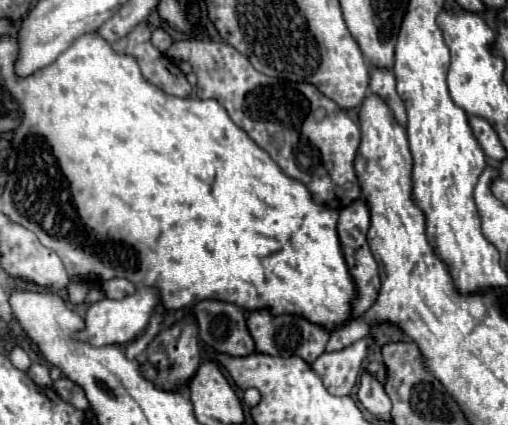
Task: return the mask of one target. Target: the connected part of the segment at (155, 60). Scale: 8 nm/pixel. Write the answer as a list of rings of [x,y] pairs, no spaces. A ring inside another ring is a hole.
[[[140,24],[124,38],[120,38],[120,42],[114,42],[112,48],[118,54],[128,54],[136,58],[144,78],[154,86],[160,86],[166,94],[188,98],[192,94],[192,86],[188,84],[184,72],[156,46],[152,46],[150,34],[150,28],[146,24]]]

